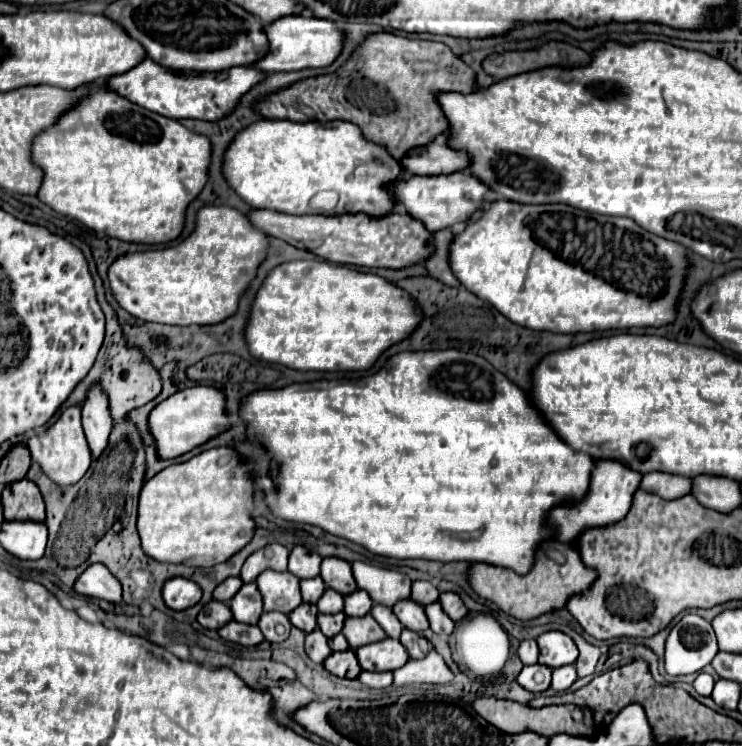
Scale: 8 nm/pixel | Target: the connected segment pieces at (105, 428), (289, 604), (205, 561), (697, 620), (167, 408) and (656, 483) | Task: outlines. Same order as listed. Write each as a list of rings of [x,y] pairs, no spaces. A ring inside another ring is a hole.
[[[92,385],[90,391],[86,393],[86,399],[82,405],[82,425],[84,425],[84,433],[92,449],[92,455],[98,457],[98,453],[106,449],[106,441],[114,425],[110,415],[110,399],[108,399],[108,393],[102,389],[102,385]]]
[[[266,571],[262,573],[262,577],[258,577],[256,585],[264,597],[264,611],[290,613],[302,603],[300,581],[290,571]]]
[[[218,447],[192,457],[186,463],[170,465],[146,481],[138,505],[138,533],[142,549],[160,563],[180,563],[190,567],[210,567],[228,561],[234,553],[244,549],[256,531],[252,519],[254,495],[252,467],[230,447]]]
[[[700,615],[682,617],[666,641],[668,675],[690,675],[702,671],[718,653],[712,625]]]
[[[196,385],[162,401],[148,417],[150,433],[156,439],[158,455],[162,459],[174,459],[198,445],[204,445],[212,437],[228,431],[234,425],[234,419],[228,415],[226,395],[212,385]]]
[[[648,473],[642,477],[640,489],[650,491],[666,501],[680,499],[692,493],[692,481],[688,477],[670,475],[670,473]]]

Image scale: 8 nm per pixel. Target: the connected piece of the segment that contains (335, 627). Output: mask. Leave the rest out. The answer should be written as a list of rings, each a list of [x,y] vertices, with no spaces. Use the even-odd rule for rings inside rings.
[[[334,613],[334,615],[318,615],[318,629],[330,639],[334,635],[338,635],[344,627],[344,621],[346,621],[346,615],[344,613]]]

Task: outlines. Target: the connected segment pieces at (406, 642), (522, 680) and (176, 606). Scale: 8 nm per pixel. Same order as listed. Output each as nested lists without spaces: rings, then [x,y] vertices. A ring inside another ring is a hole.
[[[410,629],[402,631],[400,643],[406,647],[406,651],[412,659],[422,659],[432,651],[432,643],[428,639],[424,639],[422,633],[416,633],[416,631],[410,631]]]
[[[528,665],[520,671],[518,675],[518,683],[532,691],[532,693],[542,693],[550,687],[550,677],[552,677],[552,669],[544,667],[544,665]]]
[[[172,577],[164,583],[162,589],[164,601],[170,609],[174,611],[182,611],[188,607],[194,607],[200,597],[202,597],[202,589],[198,585],[194,585],[194,581],[186,579],[186,577]]]

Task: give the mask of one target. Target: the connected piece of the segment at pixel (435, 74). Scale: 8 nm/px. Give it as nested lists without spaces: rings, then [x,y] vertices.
[[[376,33],[376,35],[368,35],[364,45],[356,49],[352,59],[344,63],[340,71],[332,75],[312,77],[284,91],[278,91],[266,97],[258,105],[258,111],[268,119],[288,119],[288,121],[300,121],[300,123],[306,123],[306,121],[326,123],[326,121],[336,121],[336,119],[350,121],[364,131],[366,139],[386,145],[390,153],[394,153],[394,157],[404,159],[412,149],[424,147],[430,143],[432,137],[446,135],[450,131],[448,119],[444,117],[436,101],[436,93],[448,93],[448,91],[474,93],[480,89],[474,83],[476,83],[476,73],[470,67],[466,71],[466,63],[458,55],[454,55],[450,47],[446,47],[444,43],[406,39],[392,33]]]

